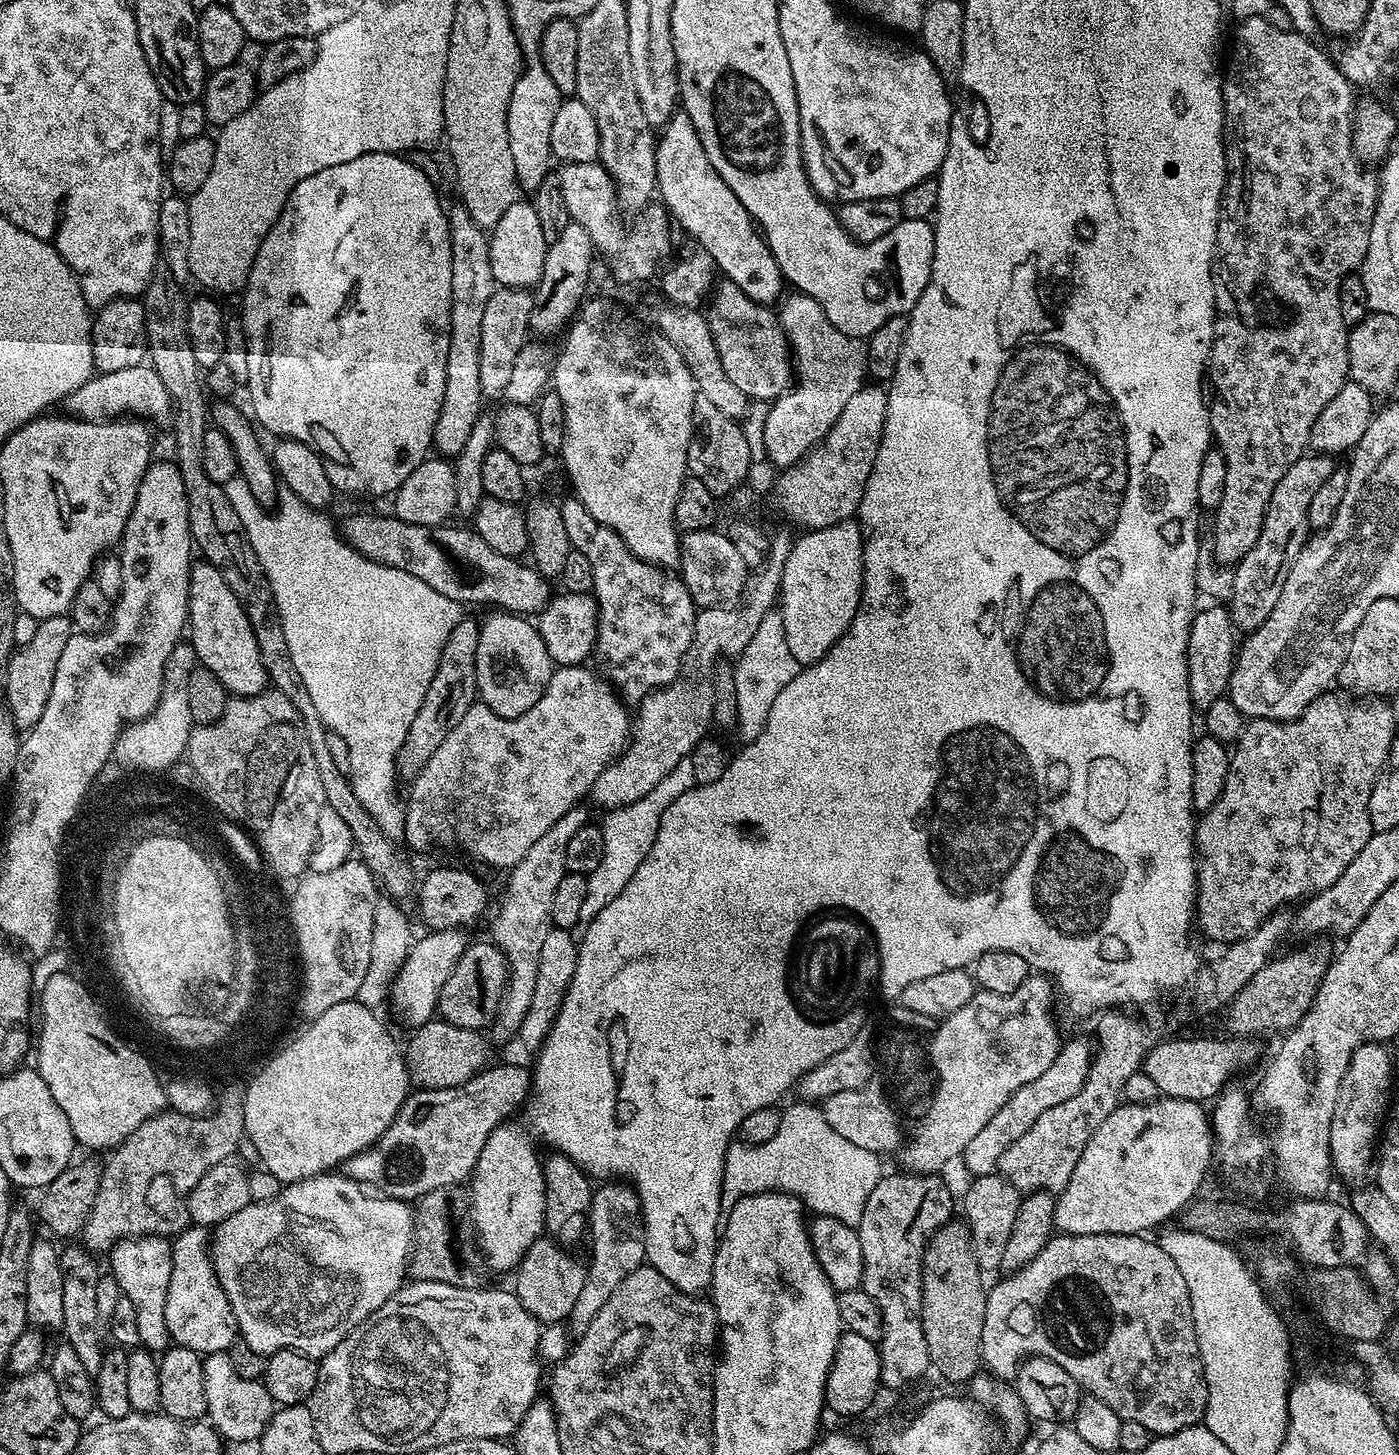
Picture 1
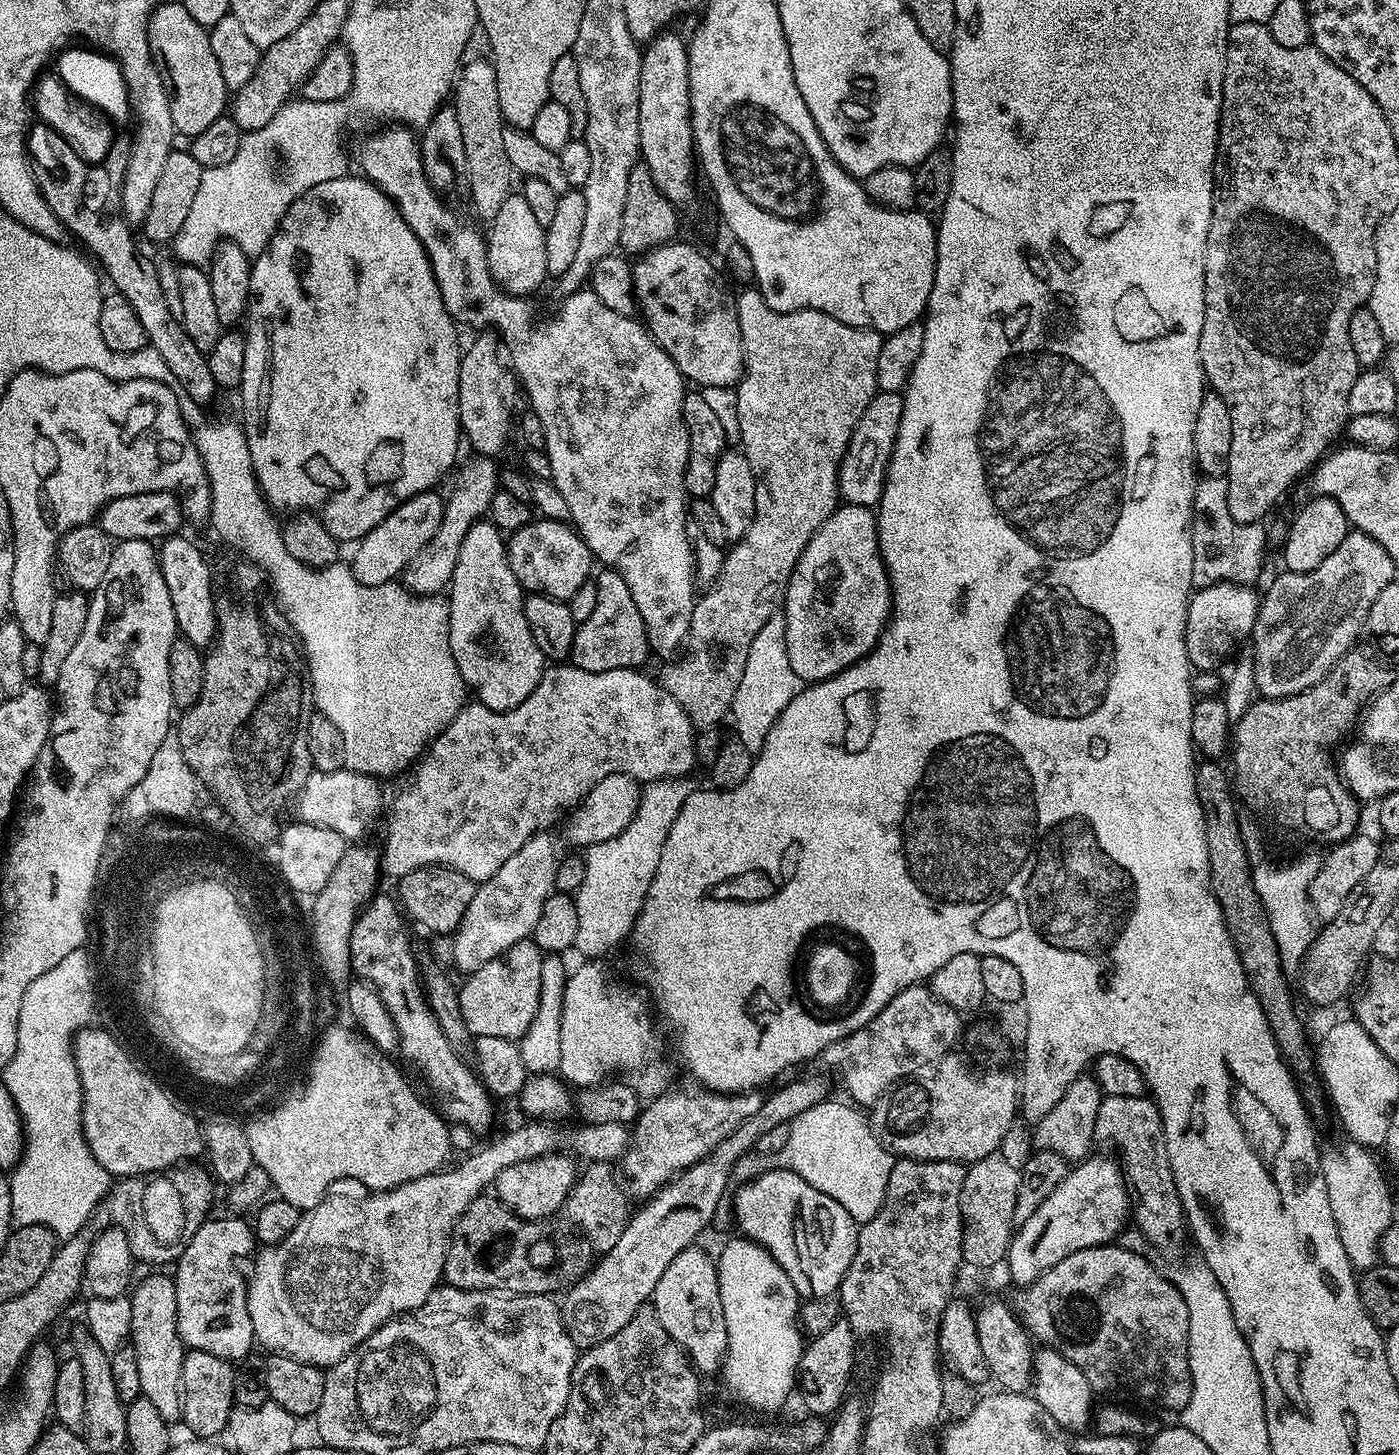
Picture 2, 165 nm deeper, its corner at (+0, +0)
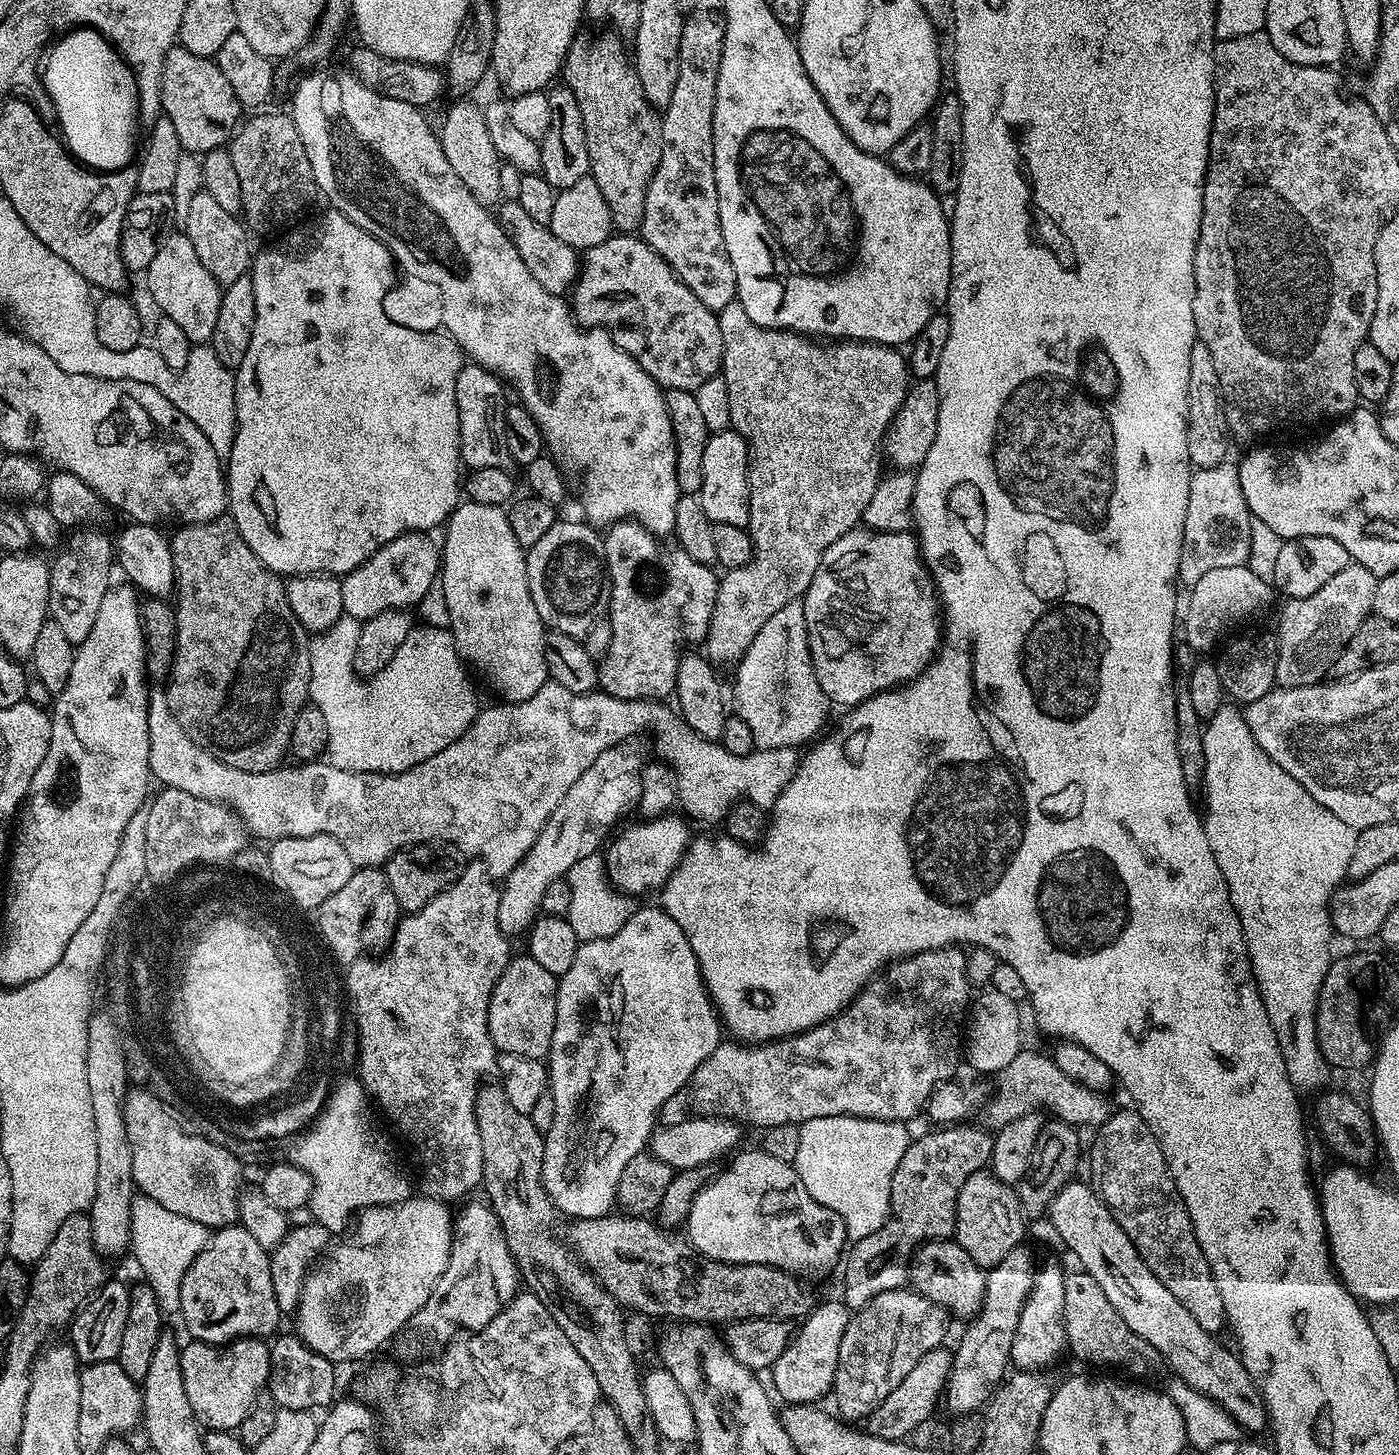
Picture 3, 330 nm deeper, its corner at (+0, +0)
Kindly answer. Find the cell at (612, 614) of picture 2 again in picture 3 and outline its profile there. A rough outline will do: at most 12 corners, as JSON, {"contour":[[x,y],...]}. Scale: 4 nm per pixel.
{"contour":[[636,520],[603,533],[599,687],[676,690],[703,641],[720,581]]}

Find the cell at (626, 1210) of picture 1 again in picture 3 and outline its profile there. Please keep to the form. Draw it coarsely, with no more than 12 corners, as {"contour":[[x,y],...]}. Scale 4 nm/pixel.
{"contour":[[960,946],[797,1036],[721,1042],[702,1116],[909,1122],[962,1064]]}

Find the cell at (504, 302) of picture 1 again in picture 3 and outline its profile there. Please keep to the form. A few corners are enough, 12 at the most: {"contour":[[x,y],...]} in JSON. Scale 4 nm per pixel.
{"contour":[[475,362],[456,379],[460,458],[511,469],[509,397]]}

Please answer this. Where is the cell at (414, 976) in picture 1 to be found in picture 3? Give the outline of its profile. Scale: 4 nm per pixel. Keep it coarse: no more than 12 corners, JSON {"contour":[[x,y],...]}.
{"contour":[[640,738],[598,754],[504,877],[498,922],[515,938],[542,893],[639,809]]}

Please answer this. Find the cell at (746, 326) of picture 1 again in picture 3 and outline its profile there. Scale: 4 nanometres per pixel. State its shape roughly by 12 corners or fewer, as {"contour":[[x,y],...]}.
{"contour":[[639,235],[583,253],[580,327],[665,390],[721,375],[717,313]]}

